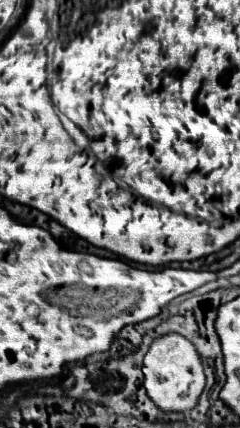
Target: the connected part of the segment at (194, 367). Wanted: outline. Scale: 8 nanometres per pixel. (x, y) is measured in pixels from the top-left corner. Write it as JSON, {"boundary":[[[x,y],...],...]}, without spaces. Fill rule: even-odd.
{"boundary":[[[170,332],[156,340],[152,340],[146,356],[144,356],[144,388],[154,404],[164,412],[186,412],[198,404],[198,398],[206,386],[206,374],[202,368],[200,354],[188,338],[182,334]]]}

